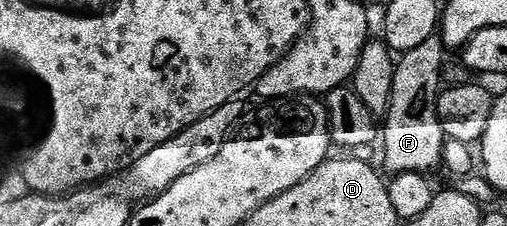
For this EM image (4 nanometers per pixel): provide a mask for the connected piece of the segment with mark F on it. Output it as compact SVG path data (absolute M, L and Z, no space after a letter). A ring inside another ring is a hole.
M435 36L420 44L420 48L405 51L397 59L390 106L386 110L384 125L380 130L382 158L391 175L429 175L430 170L442 166L442 153L448 141L438 119L438 95L444 86L442 54L444 55L444 47L441 37Z

